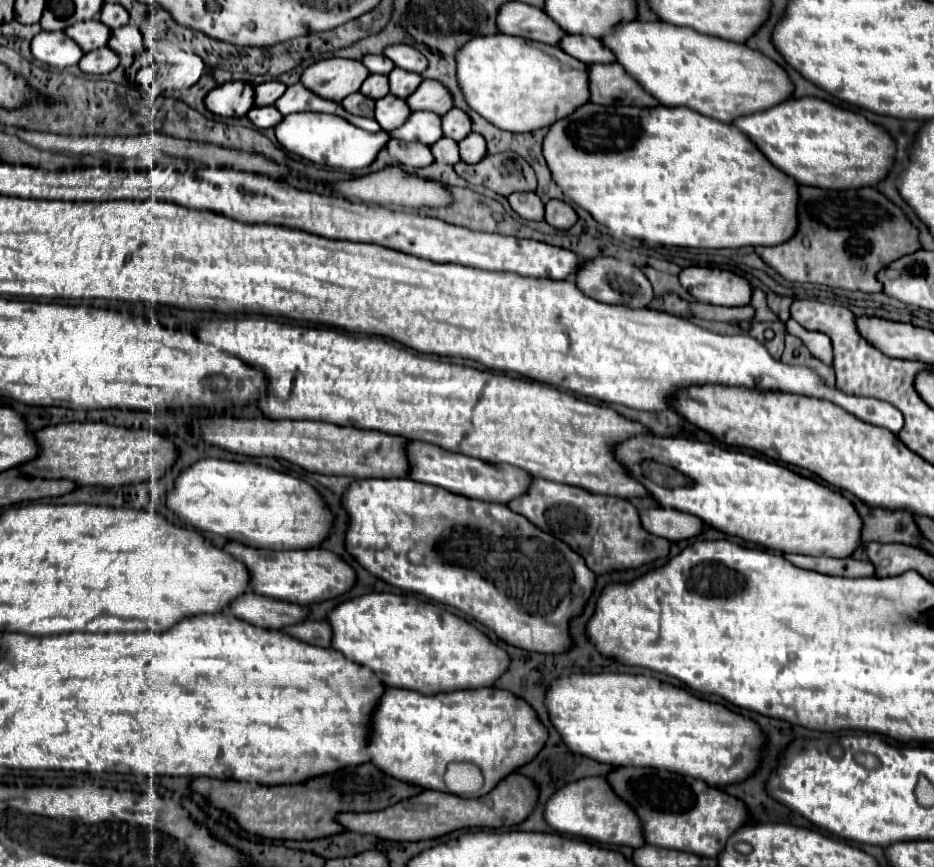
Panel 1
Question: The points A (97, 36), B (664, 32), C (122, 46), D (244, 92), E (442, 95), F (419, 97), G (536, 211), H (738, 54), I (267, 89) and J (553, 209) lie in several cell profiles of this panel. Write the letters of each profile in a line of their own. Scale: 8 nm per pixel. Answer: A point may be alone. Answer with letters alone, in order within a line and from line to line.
A
B H
C
D
E F
G
I
J

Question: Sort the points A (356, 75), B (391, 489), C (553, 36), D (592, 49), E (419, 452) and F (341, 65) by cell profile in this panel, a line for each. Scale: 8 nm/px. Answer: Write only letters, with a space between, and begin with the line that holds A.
A F
B
C
D
E

